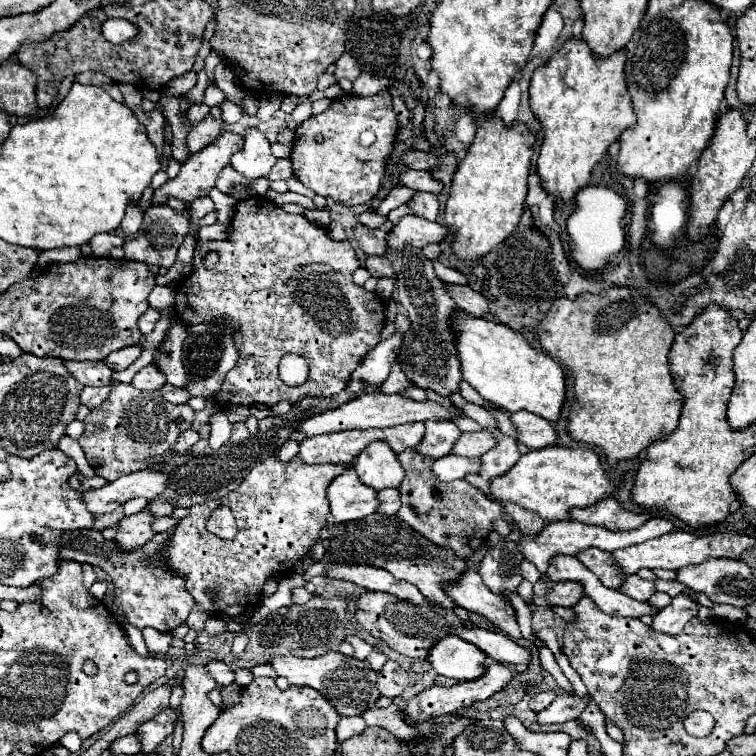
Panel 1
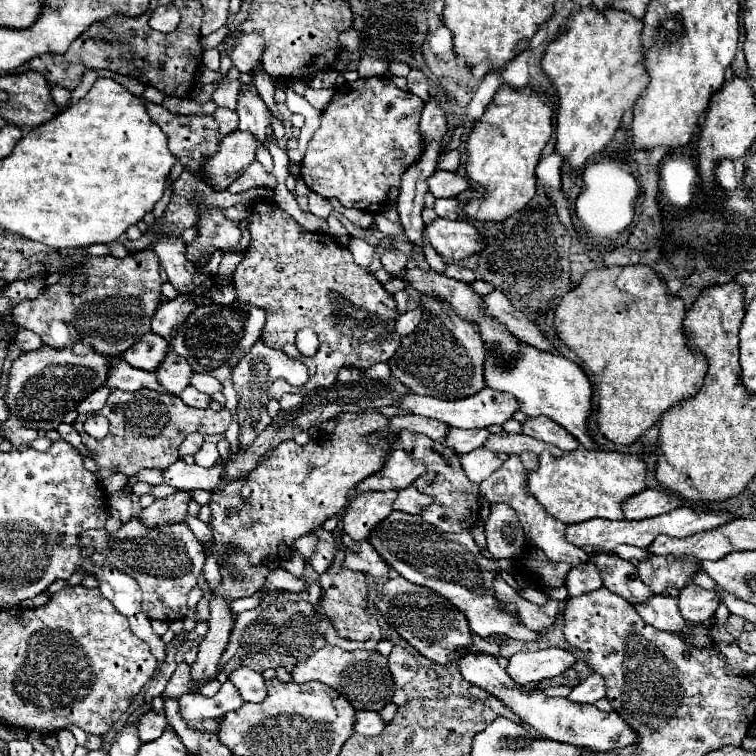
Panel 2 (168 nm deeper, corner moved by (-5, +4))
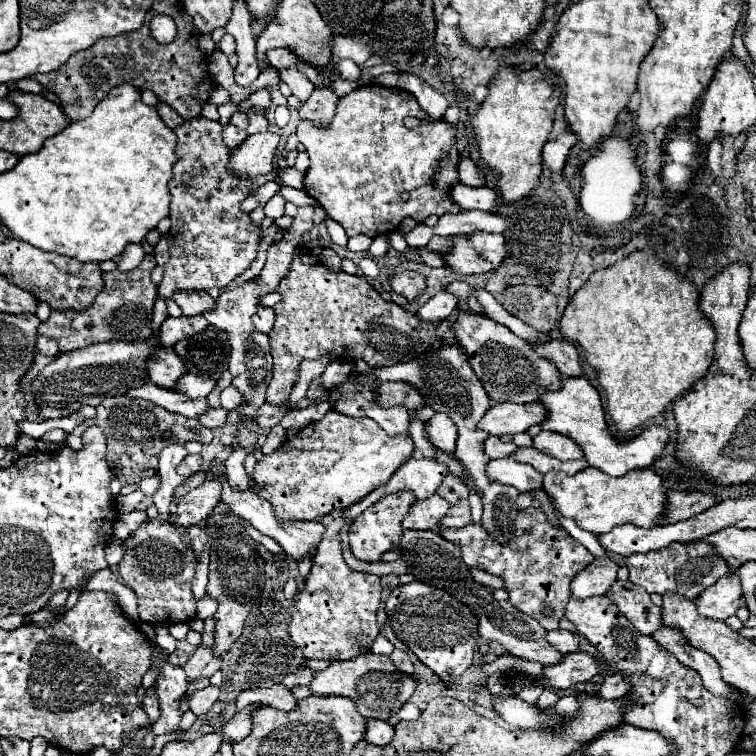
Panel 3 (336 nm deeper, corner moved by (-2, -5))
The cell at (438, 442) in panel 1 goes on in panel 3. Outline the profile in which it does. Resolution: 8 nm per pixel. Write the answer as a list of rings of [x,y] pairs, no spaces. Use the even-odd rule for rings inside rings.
[[[488,437],[484,451],[490,459],[502,459],[502,457],[510,457],[516,451],[514,443],[502,443],[498,437]]]

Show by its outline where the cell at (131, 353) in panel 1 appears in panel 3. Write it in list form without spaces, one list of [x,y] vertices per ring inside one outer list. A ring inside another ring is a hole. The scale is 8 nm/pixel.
[[[158,347],[154,359],[148,361],[148,371],[154,385],[176,389],[176,381],[186,373],[186,367],[172,349],[166,351],[164,347]]]

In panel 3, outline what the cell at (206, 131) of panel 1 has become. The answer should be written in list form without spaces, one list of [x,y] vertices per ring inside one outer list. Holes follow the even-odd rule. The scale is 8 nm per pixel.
[[[232,123],[224,127],[224,143],[226,143],[230,149],[240,147],[240,145],[246,141],[246,137],[248,137],[248,133],[242,131],[242,129],[238,129],[238,127],[234,127]]]

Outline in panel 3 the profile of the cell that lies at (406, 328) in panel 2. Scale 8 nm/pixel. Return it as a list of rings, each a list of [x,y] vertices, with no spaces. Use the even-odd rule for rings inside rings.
[[[440,291],[424,307],[420,307],[418,315],[426,321],[442,321],[448,319],[458,307],[460,307],[460,299],[454,293]]]

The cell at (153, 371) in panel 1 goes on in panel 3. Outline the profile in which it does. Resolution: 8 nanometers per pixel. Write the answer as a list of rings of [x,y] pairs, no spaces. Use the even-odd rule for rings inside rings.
[[[186,373],[182,379],[178,379],[176,389],[184,395],[188,395],[190,399],[200,399],[200,397],[208,397],[210,391],[214,391],[216,387],[216,379],[210,377],[200,377],[200,375],[192,375]]]

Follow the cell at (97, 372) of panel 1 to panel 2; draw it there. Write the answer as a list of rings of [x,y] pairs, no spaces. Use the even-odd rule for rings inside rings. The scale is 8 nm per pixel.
[[[111,358],[109,360],[109,368],[107,368],[107,382],[109,388],[119,388],[119,390],[141,390],[141,388],[149,388],[155,392],[165,392],[161,390],[157,378],[153,372],[147,370],[137,370],[133,366],[129,366],[125,360],[121,358]]]

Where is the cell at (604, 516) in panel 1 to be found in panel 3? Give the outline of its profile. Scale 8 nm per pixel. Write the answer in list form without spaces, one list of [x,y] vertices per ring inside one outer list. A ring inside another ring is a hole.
[[[668,491],[668,509],[664,523],[686,521],[710,507],[714,507],[720,499],[716,495],[704,491]]]

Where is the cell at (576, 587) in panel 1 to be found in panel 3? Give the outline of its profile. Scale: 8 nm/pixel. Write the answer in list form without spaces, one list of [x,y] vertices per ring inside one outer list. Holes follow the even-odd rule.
[[[594,559],[584,571],[580,571],[574,581],[572,581],[572,597],[576,599],[586,599],[594,595],[606,595],[606,591],[612,587],[616,581],[620,565],[610,559]]]

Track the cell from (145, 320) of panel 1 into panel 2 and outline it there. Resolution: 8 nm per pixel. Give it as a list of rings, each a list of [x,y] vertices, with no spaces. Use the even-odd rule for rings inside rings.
[[[179,294],[175,300],[161,304],[155,314],[153,314],[153,322],[151,322],[151,332],[169,338],[171,330],[179,324],[183,324],[187,320],[187,316],[195,310],[195,300],[191,296],[183,296]]]

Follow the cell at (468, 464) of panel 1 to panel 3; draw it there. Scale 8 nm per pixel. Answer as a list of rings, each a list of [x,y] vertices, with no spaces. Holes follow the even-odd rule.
[[[506,457],[506,459],[492,459],[488,463],[488,477],[504,485],[514,485],[520,493],[528,493],[528,491],[542,489],[544,475],[536,471],[532,465]]]

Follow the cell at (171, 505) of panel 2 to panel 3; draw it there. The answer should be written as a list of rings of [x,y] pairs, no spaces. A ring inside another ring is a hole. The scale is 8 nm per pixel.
[[[204,481],[196,489],[188,491],[188,495],[184,495],[178,503],[178,523],[182,527],[190,527],[204,521],[216,507],[220,497],[222,485],[218,481]]]

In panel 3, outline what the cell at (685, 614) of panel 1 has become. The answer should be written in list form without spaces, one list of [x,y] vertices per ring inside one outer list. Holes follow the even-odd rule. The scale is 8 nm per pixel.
[[[728,573],[710,585],[698,599],[694,599],[694,603],[698,605],[698,613],[702,617],[726,621],[742,607],[740,579],[734,573]]]

